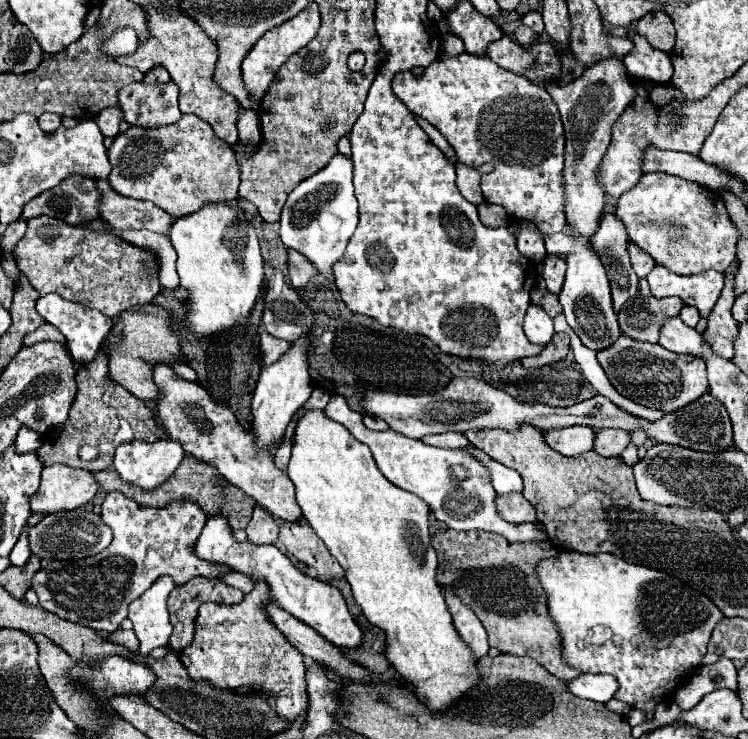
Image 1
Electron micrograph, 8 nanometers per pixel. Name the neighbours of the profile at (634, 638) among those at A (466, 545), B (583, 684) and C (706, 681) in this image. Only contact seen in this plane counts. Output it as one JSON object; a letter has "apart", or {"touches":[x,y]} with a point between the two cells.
{"A":{"touches":[549,614]},"B":{"touches":[604,673]},"C":{"touches":[685,682]}}

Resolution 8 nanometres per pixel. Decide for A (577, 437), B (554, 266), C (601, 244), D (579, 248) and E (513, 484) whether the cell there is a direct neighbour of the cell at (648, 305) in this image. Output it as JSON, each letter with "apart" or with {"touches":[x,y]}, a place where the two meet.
{"A":"apart","B":"apart","C":{"touches":[627,302]},"D":{"touches":[618,323]},"E":"apart"}

